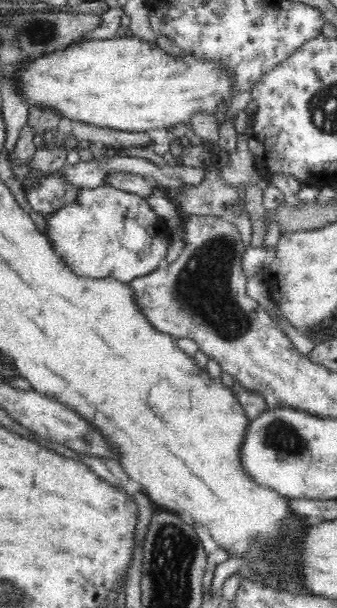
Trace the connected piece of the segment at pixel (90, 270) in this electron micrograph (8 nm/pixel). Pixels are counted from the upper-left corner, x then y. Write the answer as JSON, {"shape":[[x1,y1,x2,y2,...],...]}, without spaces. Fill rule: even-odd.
{"shape":[[107,184,93,189,79,190,76,197,61,209,44,216,47,223,46,237,67,269,86,278,113,278,123,283,147,275,164,265,170,239,166,222,149,207,147,200,136,193,127,193]]}

